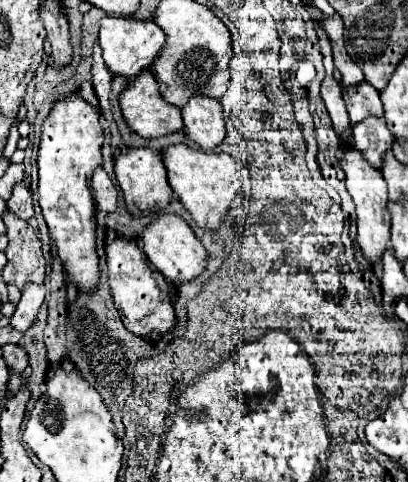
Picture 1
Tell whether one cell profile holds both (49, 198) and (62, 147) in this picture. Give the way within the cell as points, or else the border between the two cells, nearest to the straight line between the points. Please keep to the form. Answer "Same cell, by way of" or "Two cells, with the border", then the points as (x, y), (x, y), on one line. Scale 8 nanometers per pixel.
Same cell, by way of (54, 195)

